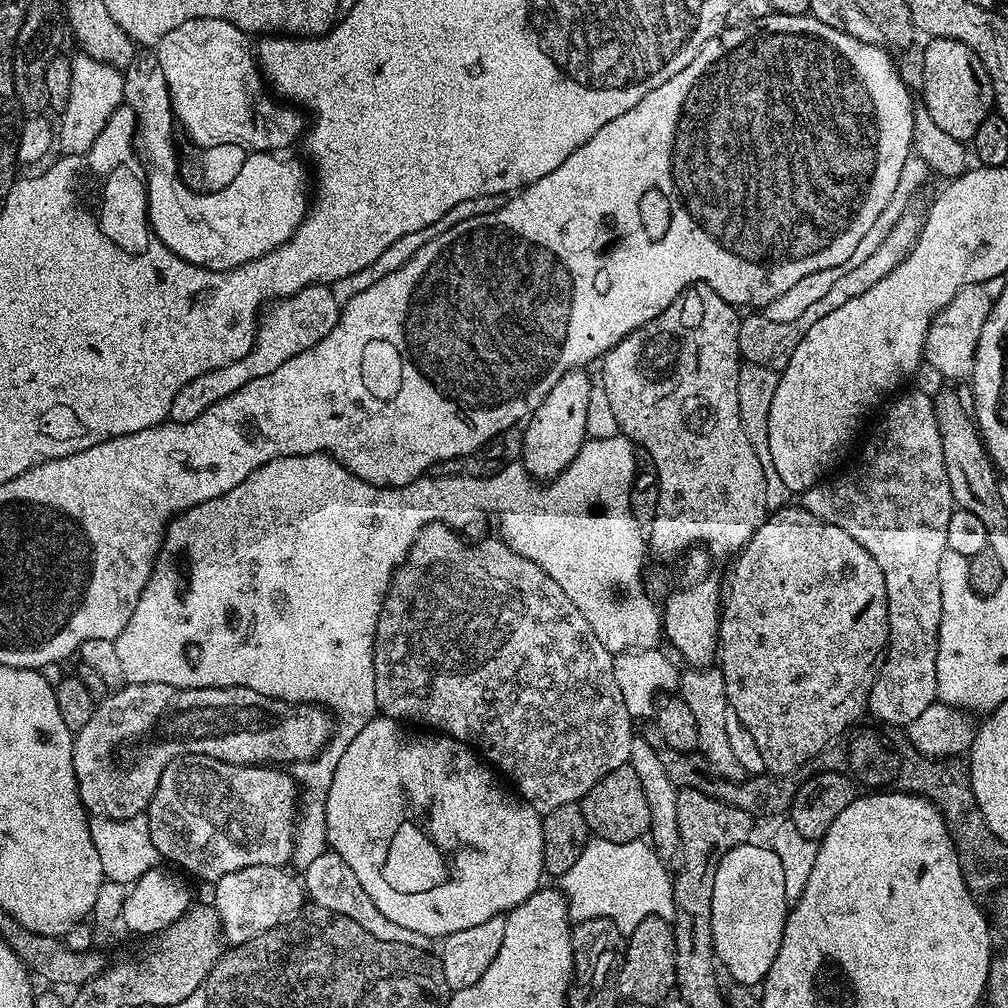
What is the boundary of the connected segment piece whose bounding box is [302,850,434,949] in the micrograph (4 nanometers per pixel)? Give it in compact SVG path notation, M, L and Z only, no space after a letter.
M326 850L321 856L314 858L310 866L303 868L302 883L307 899L315 907L334 910L334 914L342 914L350 918L350 922L358 922L358 926L362 926L366 934L374 934L374 938L382 942L402 942L406 946L415 948L431 949L433 947L433 937L423 936L414 930L406 930L398 926L398 922L390 922L390 918L386 918L386 914L382 914L382 910L378 910L378 906L370 902L370 894L362 890L362 882L358 882L354 870L350 870L350 866L346 866L346 862L342 862L342 858L336 852Z

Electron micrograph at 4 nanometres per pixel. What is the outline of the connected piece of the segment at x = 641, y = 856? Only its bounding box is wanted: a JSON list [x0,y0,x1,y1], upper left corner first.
[558,838,676,934]

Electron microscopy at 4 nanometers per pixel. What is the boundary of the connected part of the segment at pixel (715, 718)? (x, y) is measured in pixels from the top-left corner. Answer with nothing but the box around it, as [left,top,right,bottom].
[678,667,745,782]

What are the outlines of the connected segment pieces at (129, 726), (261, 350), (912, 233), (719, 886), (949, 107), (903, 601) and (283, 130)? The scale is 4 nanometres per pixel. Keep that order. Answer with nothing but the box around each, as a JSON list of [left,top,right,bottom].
[[72,683,334,820],[168,284,341,424],[740,206,925,370],[712,842,790,986],[922,36,996,142],[802,390,954,726],[154,18,305,154]]

